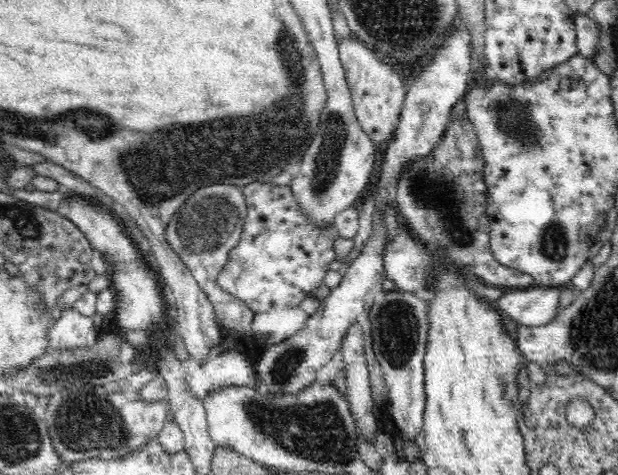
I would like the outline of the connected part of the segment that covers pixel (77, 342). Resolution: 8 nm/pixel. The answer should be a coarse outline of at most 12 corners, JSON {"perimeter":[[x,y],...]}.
{"perimeter":[[71,309],[47,331],[49,348],[81,348],[95,323]]}

